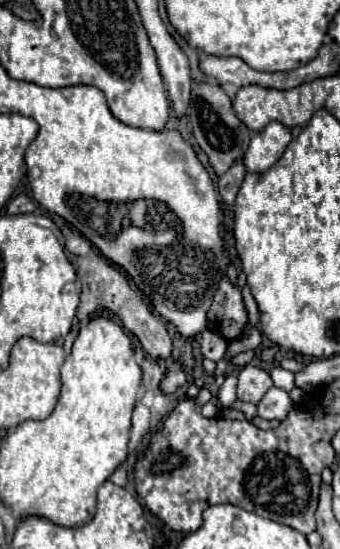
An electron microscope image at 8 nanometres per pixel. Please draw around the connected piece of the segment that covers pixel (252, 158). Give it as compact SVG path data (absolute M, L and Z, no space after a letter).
M272 121L262 133L254 135L244 155L244 167L248 173L268 171L286 151L292 135L290 129Z

